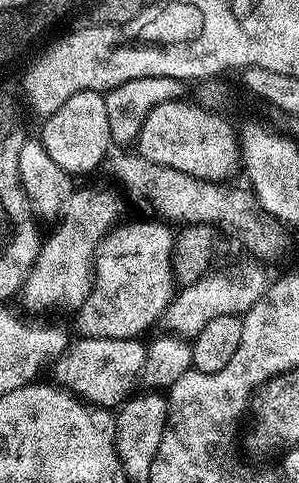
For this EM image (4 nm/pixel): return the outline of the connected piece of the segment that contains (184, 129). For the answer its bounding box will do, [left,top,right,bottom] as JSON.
[136,99,242,182]

